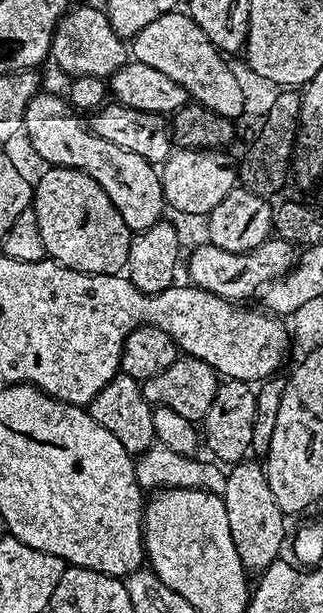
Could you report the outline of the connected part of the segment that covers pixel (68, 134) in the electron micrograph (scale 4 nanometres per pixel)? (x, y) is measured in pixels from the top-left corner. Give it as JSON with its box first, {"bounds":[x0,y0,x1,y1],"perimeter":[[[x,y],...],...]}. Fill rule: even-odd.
{"bounds":[23,93,165,233],"perimeter":[[[40,93],[31,98],[25,109],[23,131],[32,149],[44,159],[44,164],[72,167],[93,177],[93,181],[109,193],[109,201],[113,201],[121,213],[121,221],[125,221],[132,233],[147,230],[162,220],[165,215],[162,181],[153,164],[137,153],[121,149],[121,145],[105,141],[105,137],[97,137],[90,126],[78,118],[82,119],[62,94]]]}

